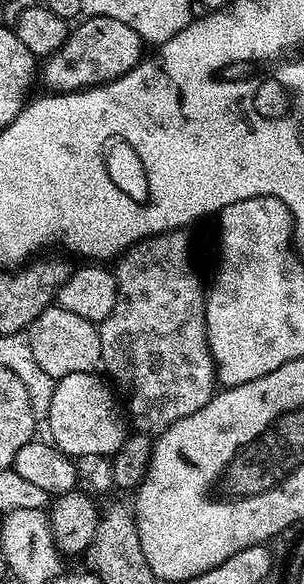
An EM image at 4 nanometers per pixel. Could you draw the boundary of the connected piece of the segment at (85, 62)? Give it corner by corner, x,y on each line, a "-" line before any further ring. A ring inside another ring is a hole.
92,16
83,18
78,28
67,34
64,45
56,53
45,56
40,67
40,79
47,83
54,93
84,91
87,87
98,87
101,83
111,83
132,70
144,58
144,42
141,35
131,26
111,17

